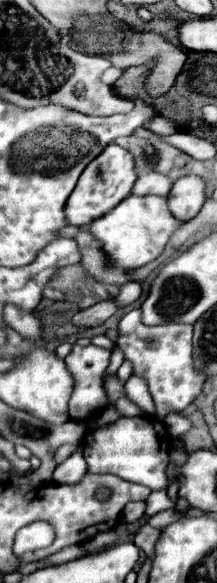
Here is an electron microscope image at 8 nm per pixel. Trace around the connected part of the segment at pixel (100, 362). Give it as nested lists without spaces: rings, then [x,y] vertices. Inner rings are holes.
[[[74,345],[72,353],[64,361],[76,375],[76,391],[69,401],[69,418],[84,421],[108,405],[104,375],[110,363],[110,351],[96,345]]]

